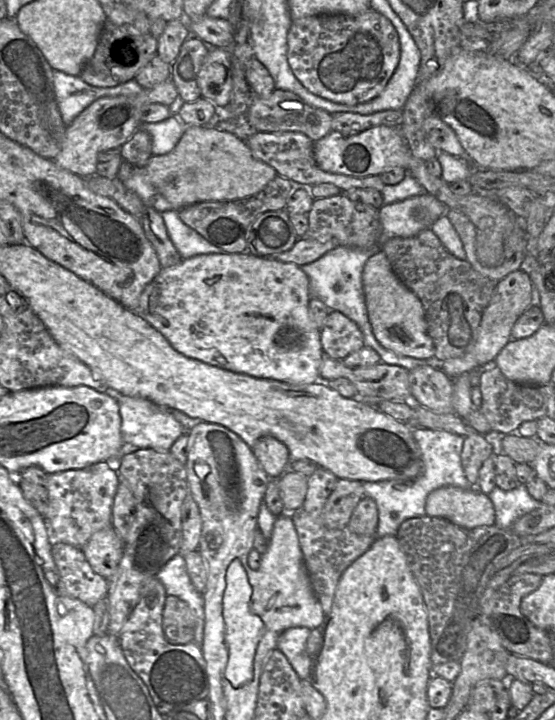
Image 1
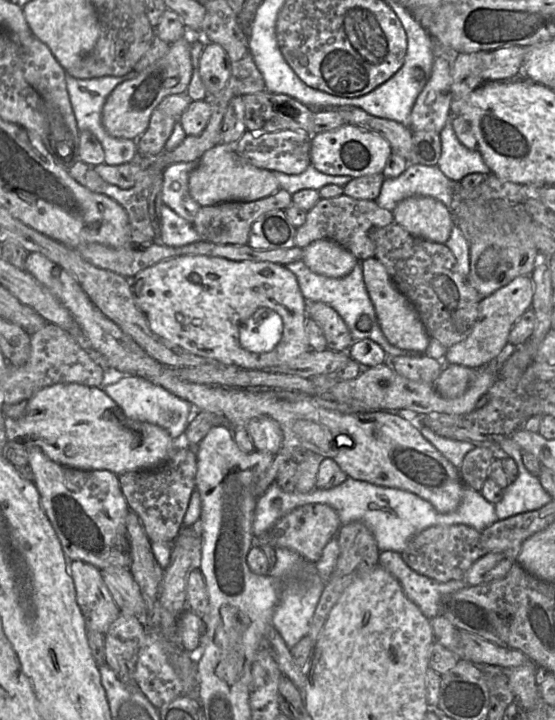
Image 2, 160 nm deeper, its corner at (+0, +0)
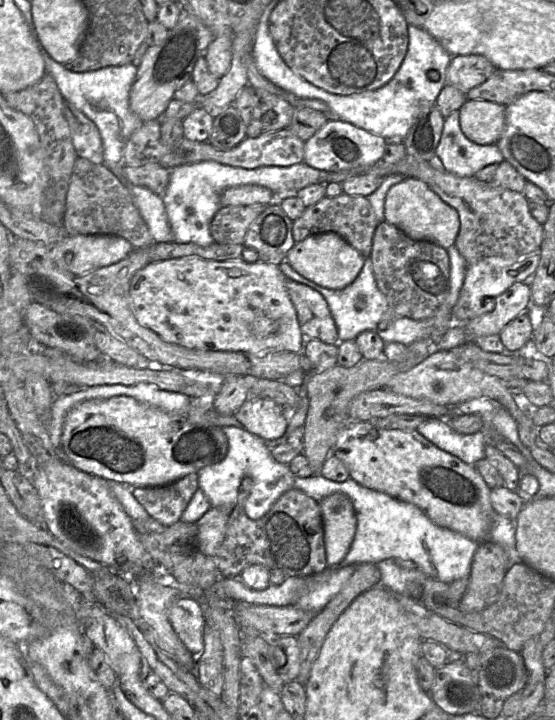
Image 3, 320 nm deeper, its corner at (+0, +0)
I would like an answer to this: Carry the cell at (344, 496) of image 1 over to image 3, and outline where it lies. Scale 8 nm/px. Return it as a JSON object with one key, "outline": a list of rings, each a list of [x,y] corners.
{"outline":[[[291,489],[282,494],[270,510],[258,520],[248,518],[241,507],[232,508],[224,540],[214,559],[221,578],[239,578],[242,571],[252,565],[261,565],[268,570],[281,570],[286,577],[308,578],[325,571],[328,565],[319,502],[298,489]]]}

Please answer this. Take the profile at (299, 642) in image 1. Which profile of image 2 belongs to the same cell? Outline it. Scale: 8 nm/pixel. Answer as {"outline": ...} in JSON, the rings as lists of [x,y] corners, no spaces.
{"outline":[[[276,547],[274,549],[276,563],[271,568],[270,573],[279,578],[283,585],[272,616],[272,625],[290,649],[308,634],[311,619],[326,583],[318,575],[315,563],[309,562],[297,552],[288,548]]]}

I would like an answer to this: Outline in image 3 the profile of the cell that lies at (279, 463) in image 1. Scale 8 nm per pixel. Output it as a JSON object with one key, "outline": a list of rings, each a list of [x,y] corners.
{"outline":[[[250,396],[233,416],[251,434],[266,441],[285,442],[290,413],[272,399]]]}

